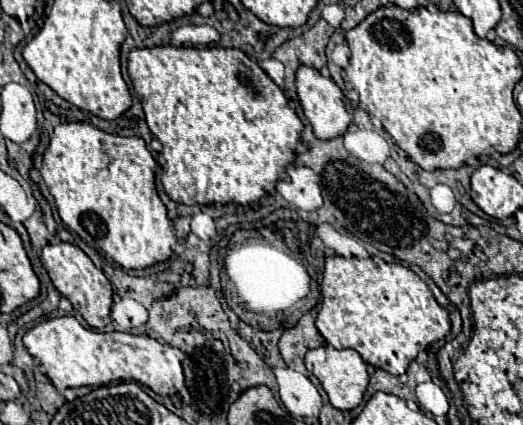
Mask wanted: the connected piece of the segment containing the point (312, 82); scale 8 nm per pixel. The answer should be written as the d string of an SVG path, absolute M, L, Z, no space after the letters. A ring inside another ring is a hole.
M299 67L297 69L297 95L299 95L299 103L303 107L303 113L309 119L317 139L335 139L347 131L347 127L353 119L353 109L333 79L323 77L317 69Z

